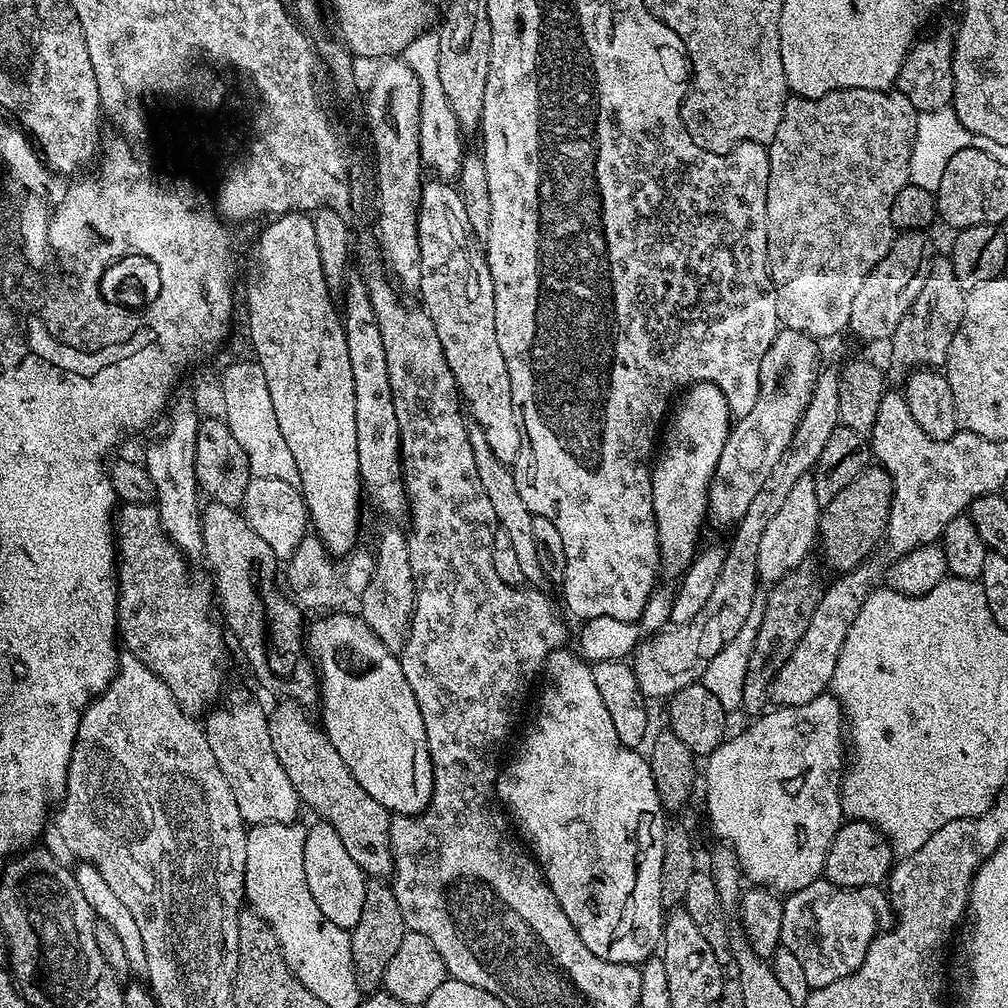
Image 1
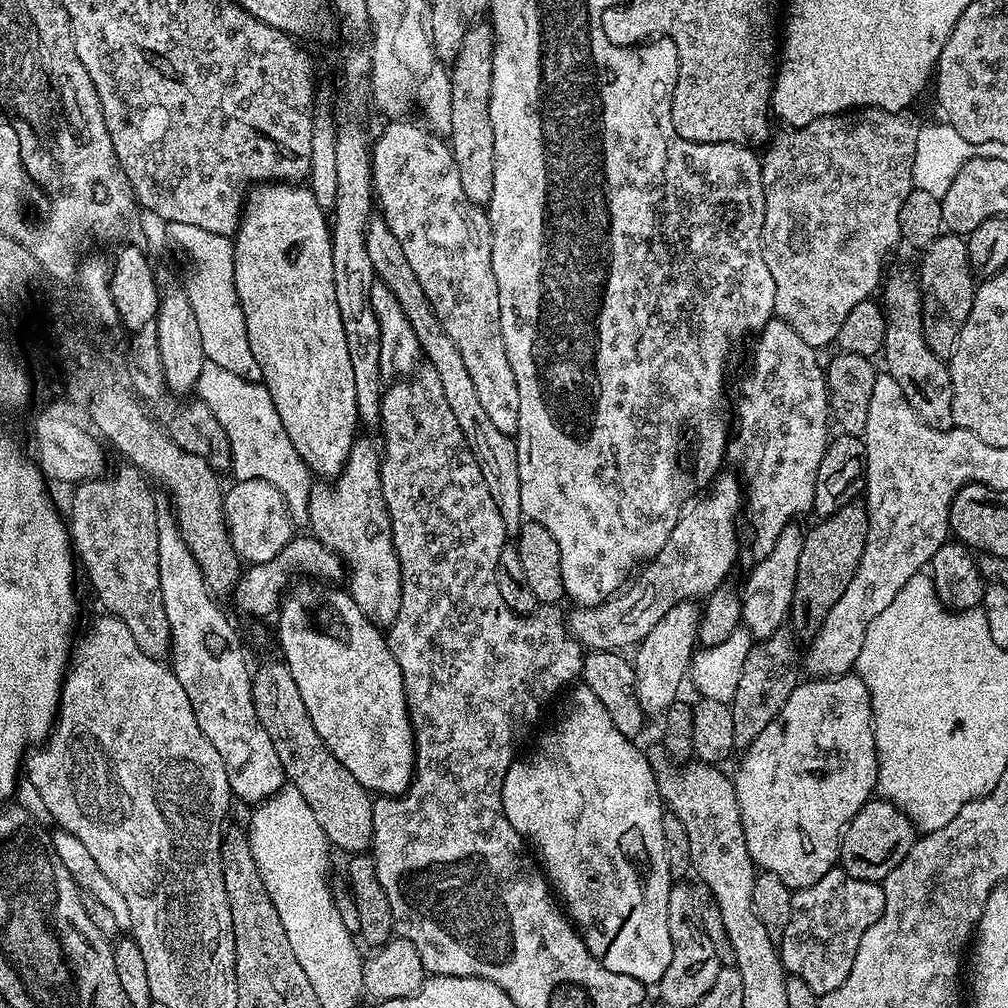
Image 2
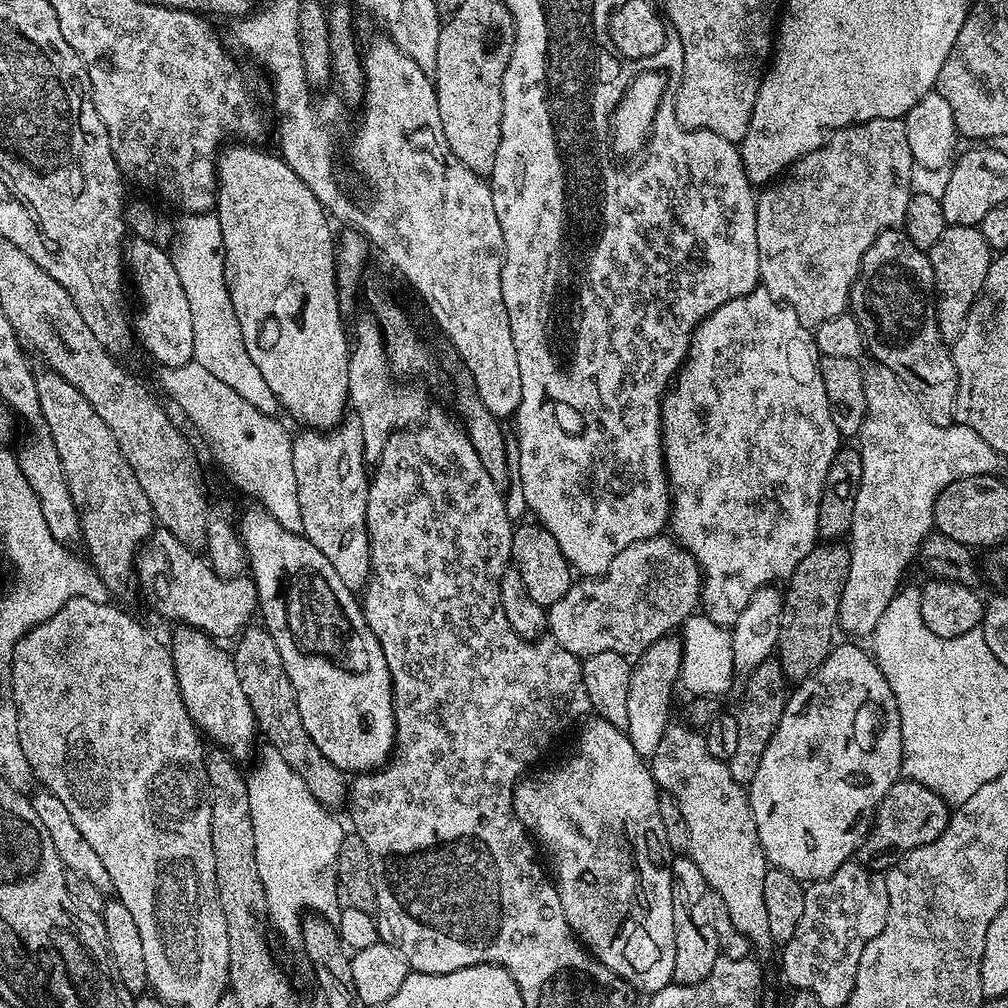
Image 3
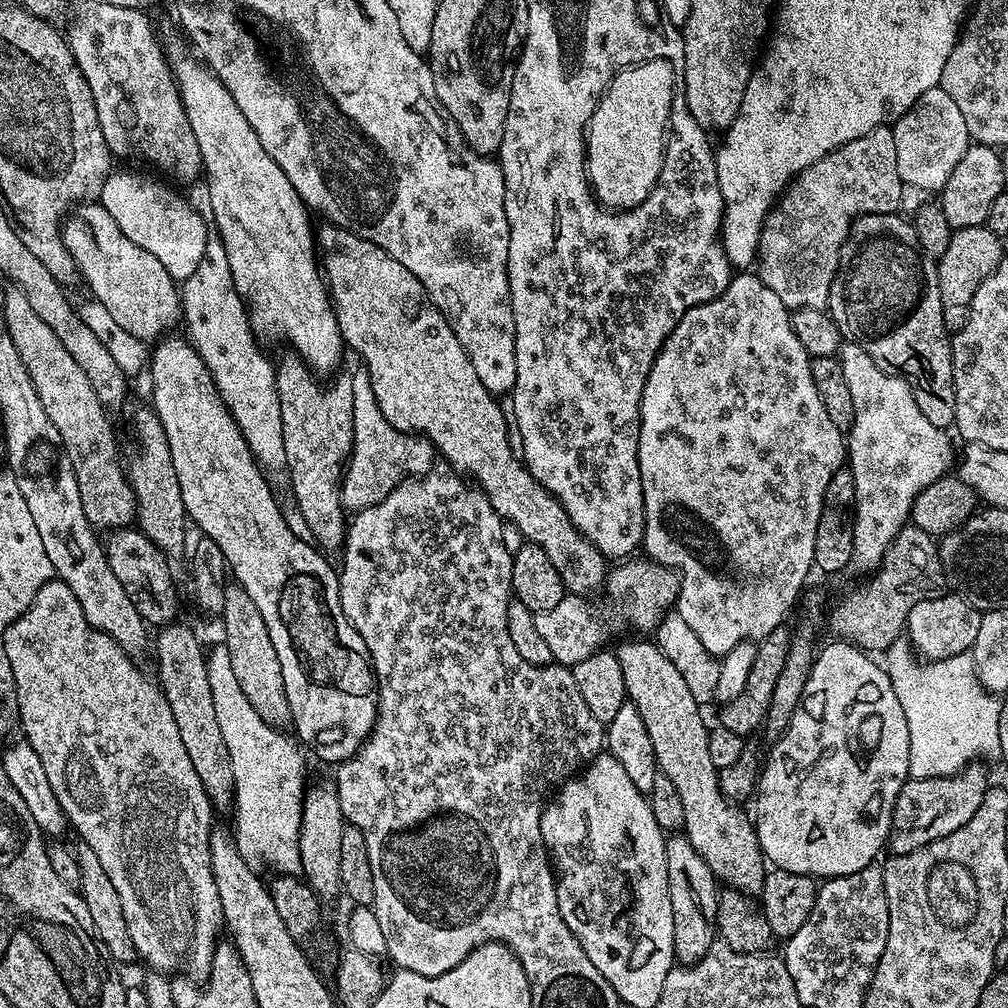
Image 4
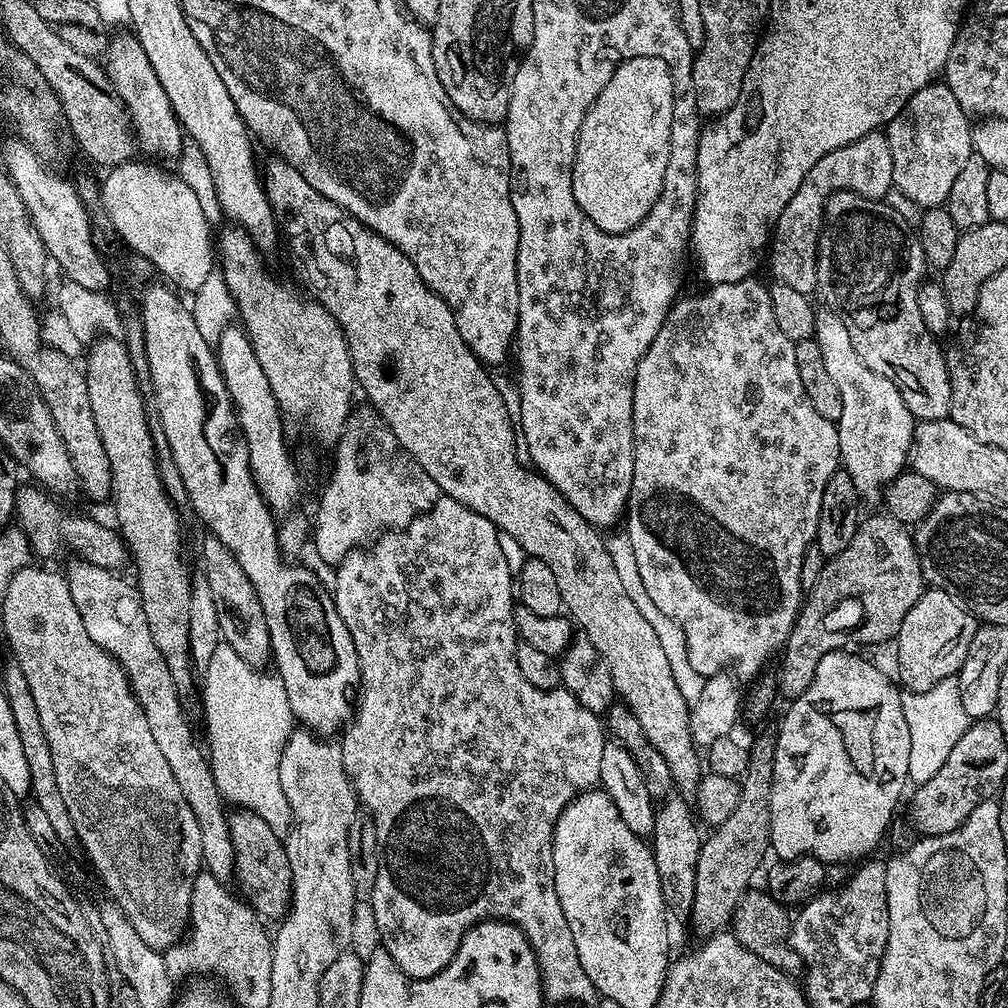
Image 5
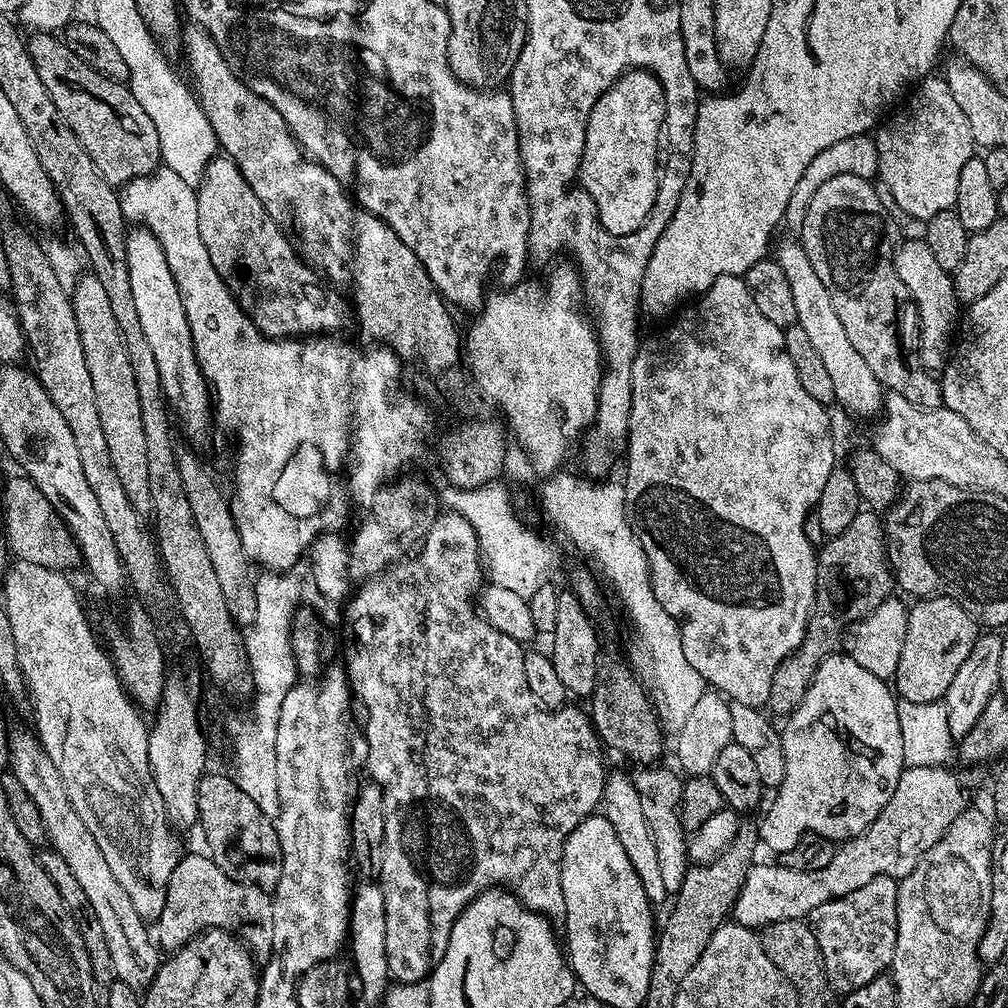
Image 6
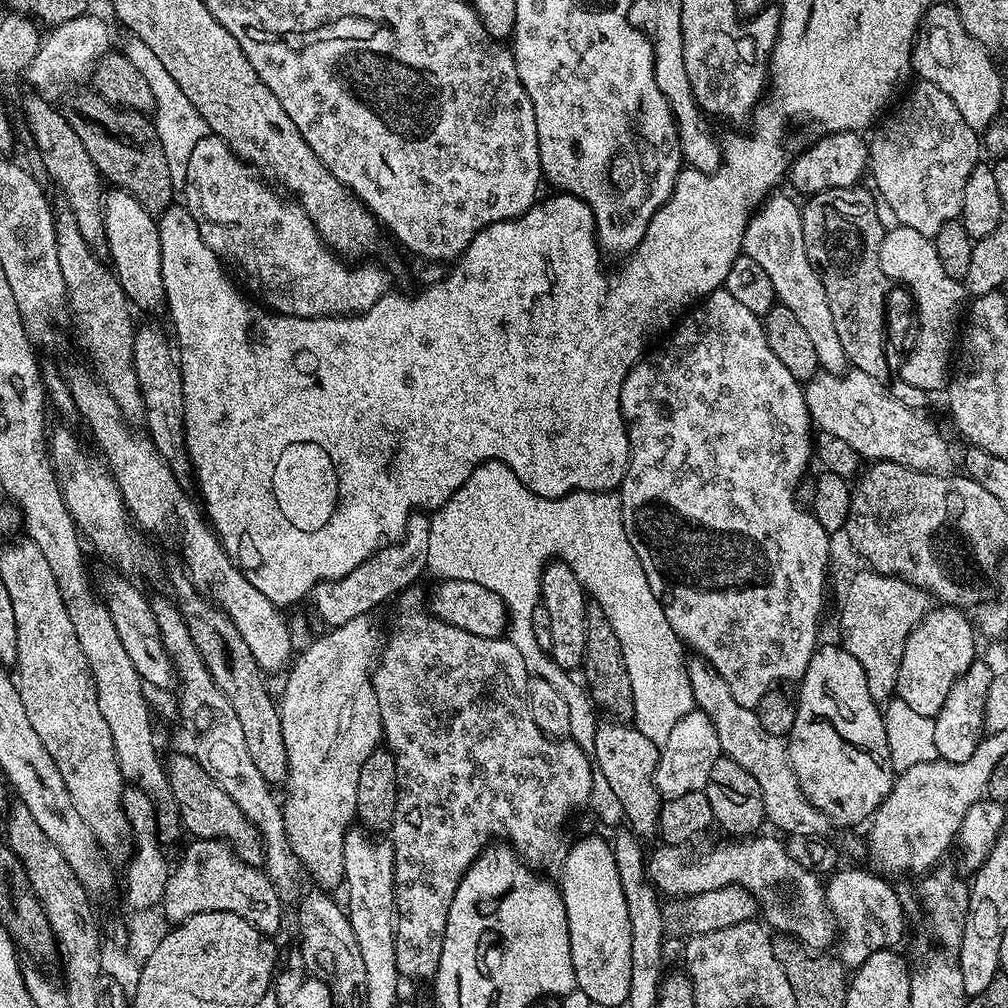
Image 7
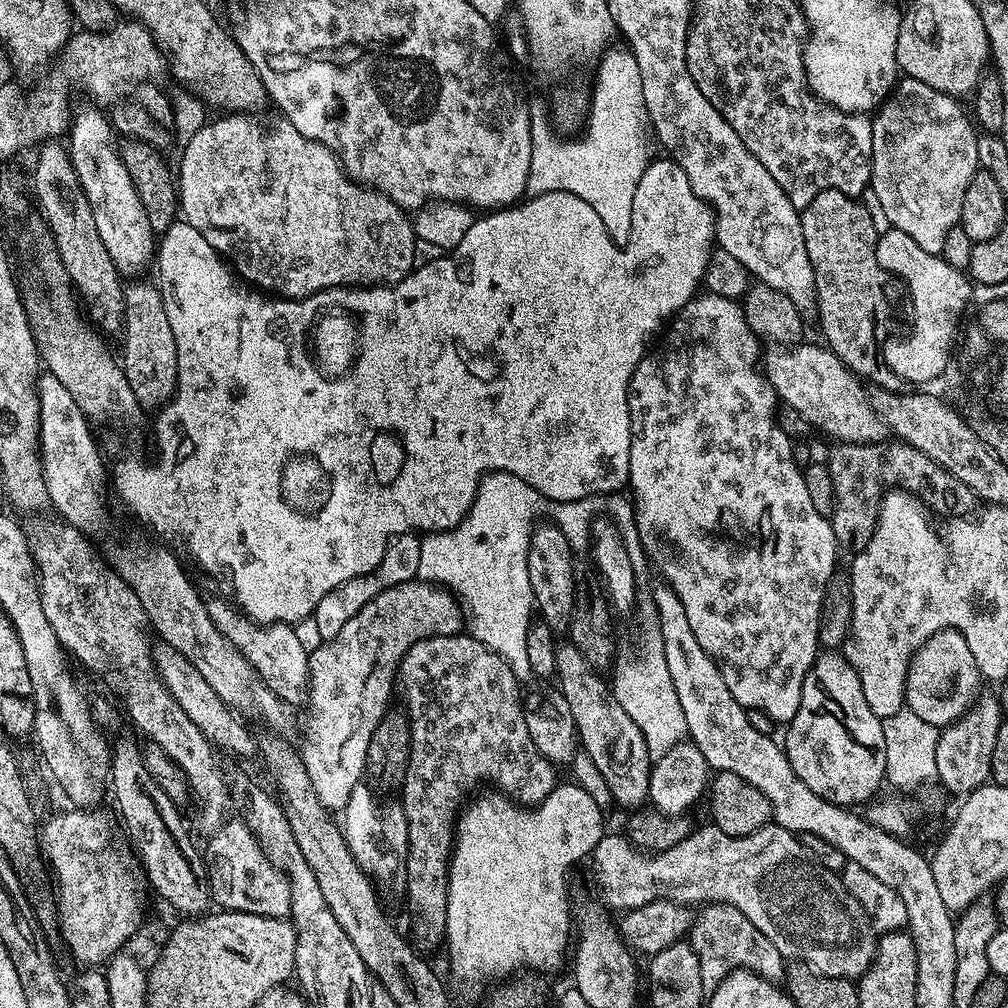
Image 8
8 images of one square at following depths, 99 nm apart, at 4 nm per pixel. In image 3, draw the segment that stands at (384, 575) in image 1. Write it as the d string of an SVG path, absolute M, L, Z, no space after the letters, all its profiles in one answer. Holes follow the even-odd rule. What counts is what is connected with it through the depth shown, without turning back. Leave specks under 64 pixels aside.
M348 414L331 430L301 432L292 442L294 477L302 512L301 533L326 554L330 566L334 566L338 578L348 588L363 589L372 575L372 559L366 526L370 468L364 458L362 422L354 414Z

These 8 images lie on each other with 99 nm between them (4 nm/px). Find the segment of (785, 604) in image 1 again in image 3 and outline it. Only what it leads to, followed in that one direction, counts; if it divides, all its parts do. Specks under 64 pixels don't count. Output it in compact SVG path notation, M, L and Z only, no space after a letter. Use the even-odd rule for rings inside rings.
M769 658L762 662L753 672L747 673L744 684L744 697L740 700L740 709L734 712L738 726L738 750L730 754L726 761L730 770L730 778L742 785L749 785L762 763L762 754L766 754L766 746L770 738L778 730L778 722L782 722L782 710L786 706L790 695L790 682L782 674L779 659Z

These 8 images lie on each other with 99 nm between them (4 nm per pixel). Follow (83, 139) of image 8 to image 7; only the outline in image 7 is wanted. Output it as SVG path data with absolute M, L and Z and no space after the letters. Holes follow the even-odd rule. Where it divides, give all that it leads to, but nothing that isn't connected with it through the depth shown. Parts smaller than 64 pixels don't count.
M112 190L105 195L104 198L104 225L106 226L106 238L108 239L108 251L107 255L109 257L112 256L112 260L110 259L111 267L114 269L116 277L118 278L118 282L122 286L122 290L128 295L129 301L137 309L145 308L148 312L156 312L159 308L163 309L166 304L166 299L164 296L164 279L162 278L162 250L160 249L160 225L154 219L153 213L147 212L147 210L140 205L139 200L136 197L131 196L129 192L125 192L123 190Z

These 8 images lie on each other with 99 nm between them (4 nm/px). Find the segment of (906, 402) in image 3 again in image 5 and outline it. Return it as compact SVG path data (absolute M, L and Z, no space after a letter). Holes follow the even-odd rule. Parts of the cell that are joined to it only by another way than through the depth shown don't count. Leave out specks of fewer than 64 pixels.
M827 310L817 311L814 339L822 352L826 371L834 382L838 382L838 390L842 394L842 418L835 421L835 425L843 471L850 474L865 501L879 501L887 485L905 471L909 463L918 421L910 414L906 402L902 402L898 386L894 386L890 378L874 374L874 370L858 358L854 342L850 342L850 334L846 326L842 326L842 318Z

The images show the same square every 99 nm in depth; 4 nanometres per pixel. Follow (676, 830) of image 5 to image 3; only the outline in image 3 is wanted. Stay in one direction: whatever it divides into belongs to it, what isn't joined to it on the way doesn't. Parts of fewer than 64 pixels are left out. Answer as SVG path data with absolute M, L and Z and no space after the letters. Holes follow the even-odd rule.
M680 854L671 861L672 870L672 905L674 906L674 934L676 935L676 949L674 950L674 974L673 981L677 984L693 984L694 982L702 982L702 978L706 978L706 974L710 974L710 970L714 970L714 962L720 955L720 943L714 934L714 930L710 926L702 925L696 921L696 911L700 908L700 903L709 895L710 889L706 878L702 878L702 870L698 870L696 863L692 861L692 857L687 854Z

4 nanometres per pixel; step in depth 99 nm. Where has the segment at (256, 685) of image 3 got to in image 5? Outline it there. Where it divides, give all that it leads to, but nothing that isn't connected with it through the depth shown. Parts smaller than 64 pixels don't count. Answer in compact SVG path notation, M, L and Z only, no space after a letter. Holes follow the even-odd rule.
M205 535L200 544L200 564L202 575L210 582L210 594L214 594L214 610L218 610L218 626L223 643L229 644L247 664L264 666L272 660L272 643L270 630L266 626L266 614L262 610L262 602L258 602L258 594L246 578L242 566L238 566L238 558L217 536Z

